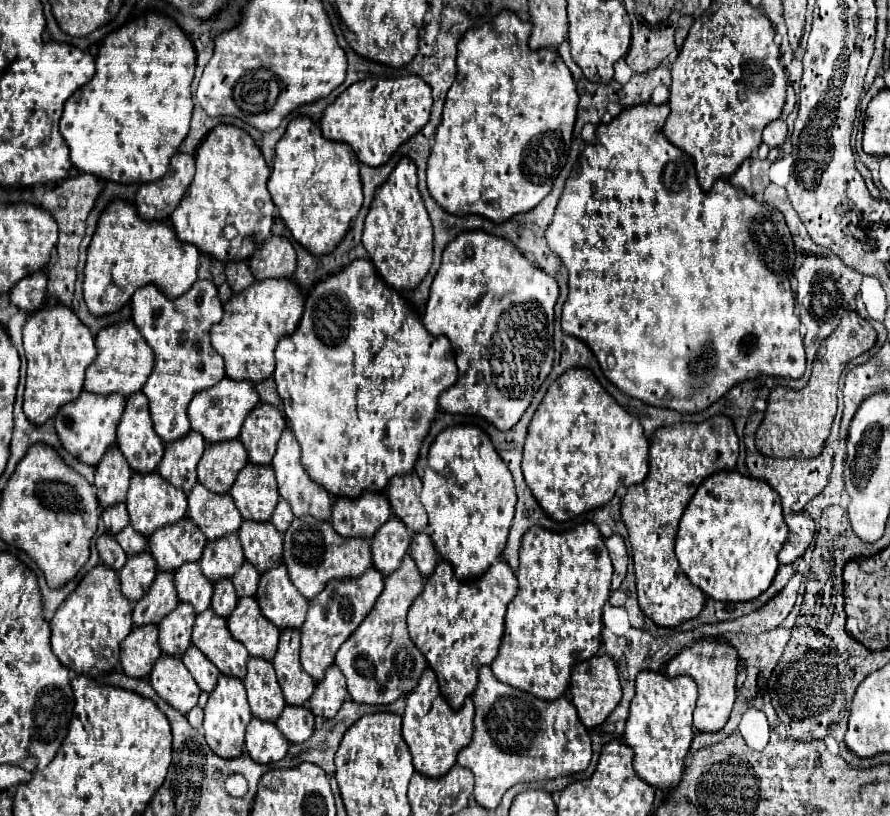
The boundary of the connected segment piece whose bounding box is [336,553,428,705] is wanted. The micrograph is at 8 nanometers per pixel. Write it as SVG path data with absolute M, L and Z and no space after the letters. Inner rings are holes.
M406 553L400 567L386 577L386 587L374 605L374 611L366 615L362 627L346 639L346 643L336 653L336 665L342 669L348 693L358 703L372 703L372 705L388 705L394 703L400 695L412 691L428 667L426 657L418 651L412 643L408 629L406 629L406 613L412 601L424 587L424 577L418 571L414 559Z

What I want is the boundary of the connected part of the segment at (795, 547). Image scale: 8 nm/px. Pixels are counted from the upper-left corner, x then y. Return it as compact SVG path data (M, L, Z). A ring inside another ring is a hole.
M790 513L784 519L786 519L790 533L788 533L786 543L778 551L778 561L782 565L790 565L796 559L800 559L804 555L806 547L812 543L814 521L806 513Z

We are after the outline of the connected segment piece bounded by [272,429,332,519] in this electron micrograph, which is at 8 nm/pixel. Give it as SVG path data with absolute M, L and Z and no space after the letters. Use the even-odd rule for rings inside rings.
M290 429L282 431L282 437L280 437L278 447L276 447L276 455L272 459L272 469L274 469L276 479L278 479L278 493L280 493L280 497L284 497L290 503L290 507L292 507L296 517L300 517L300 515L314 515L316 519L330 519L330 509L332 509L330 493L322 485L314 483L306 475L306 469L302 469L300 445L294 439L294 433Z

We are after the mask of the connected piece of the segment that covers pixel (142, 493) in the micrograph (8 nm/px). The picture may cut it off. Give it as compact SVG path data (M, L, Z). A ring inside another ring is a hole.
M158 471L152 473L134 473L130 479L130 489L126 495L126 507L130 515L130 525L140 531L142 535L152 535L158 527L166 523L176 523L186 515L186 493L182 489L176 489L166 479L158 475Z

